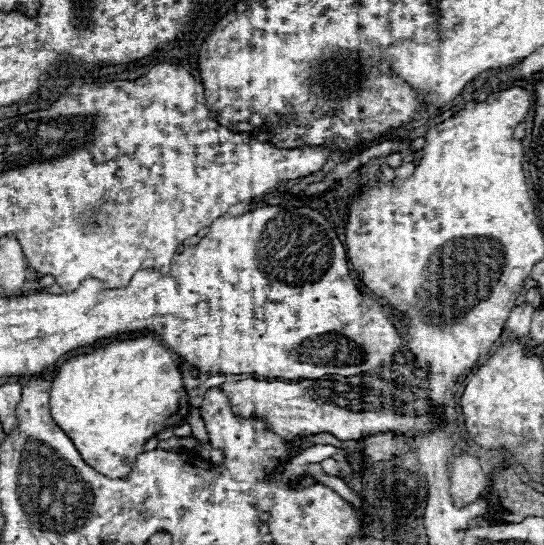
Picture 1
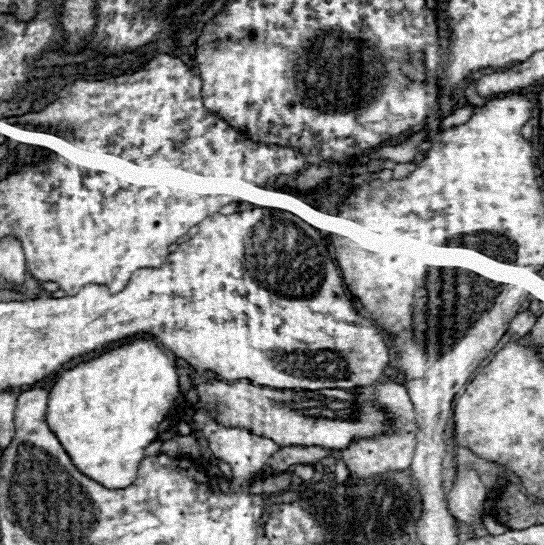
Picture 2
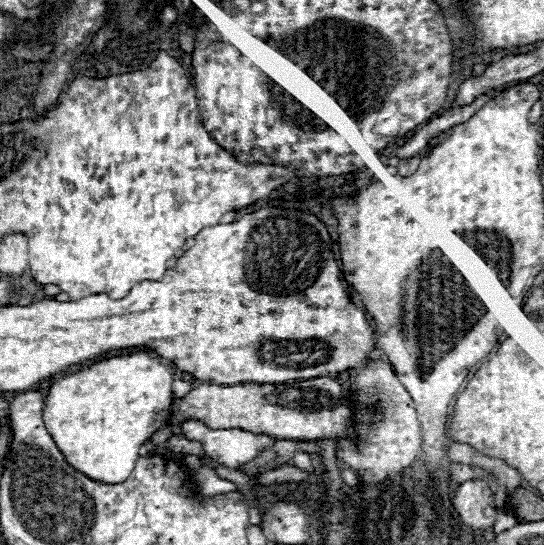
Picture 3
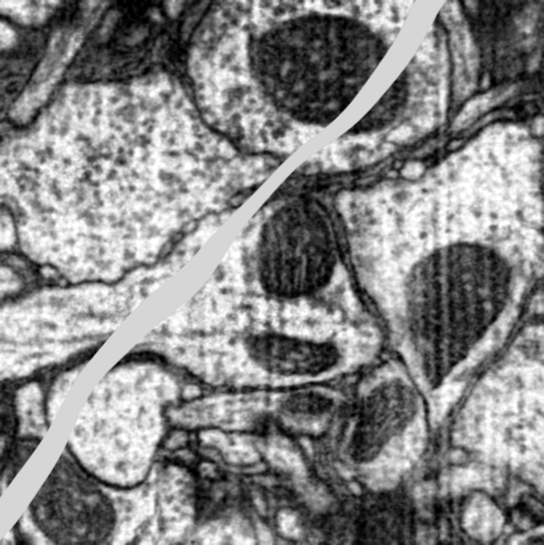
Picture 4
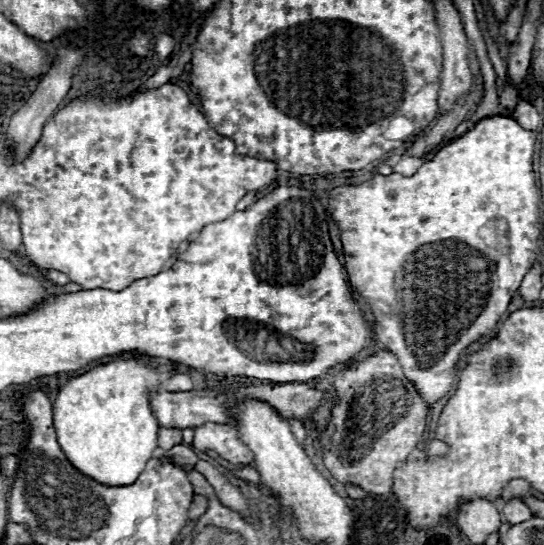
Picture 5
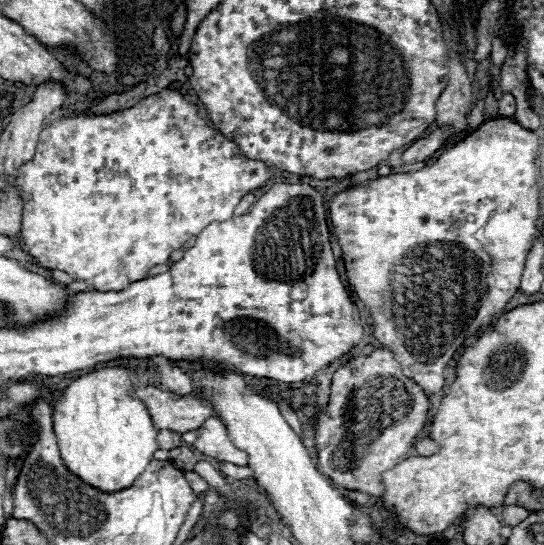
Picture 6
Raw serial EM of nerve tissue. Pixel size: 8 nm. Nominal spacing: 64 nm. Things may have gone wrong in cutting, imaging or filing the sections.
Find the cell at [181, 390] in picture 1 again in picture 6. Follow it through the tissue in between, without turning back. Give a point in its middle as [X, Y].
[105, 437]

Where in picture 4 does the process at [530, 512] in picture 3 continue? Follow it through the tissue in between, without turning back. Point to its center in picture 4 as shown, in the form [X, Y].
[538, 511]

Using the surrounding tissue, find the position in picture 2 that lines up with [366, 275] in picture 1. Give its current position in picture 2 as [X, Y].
[362, 293]

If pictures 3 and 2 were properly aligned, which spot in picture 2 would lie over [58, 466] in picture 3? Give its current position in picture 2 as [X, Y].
[60, 470]

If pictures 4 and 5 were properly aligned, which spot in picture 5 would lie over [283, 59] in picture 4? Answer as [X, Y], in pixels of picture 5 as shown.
[289, 64]

